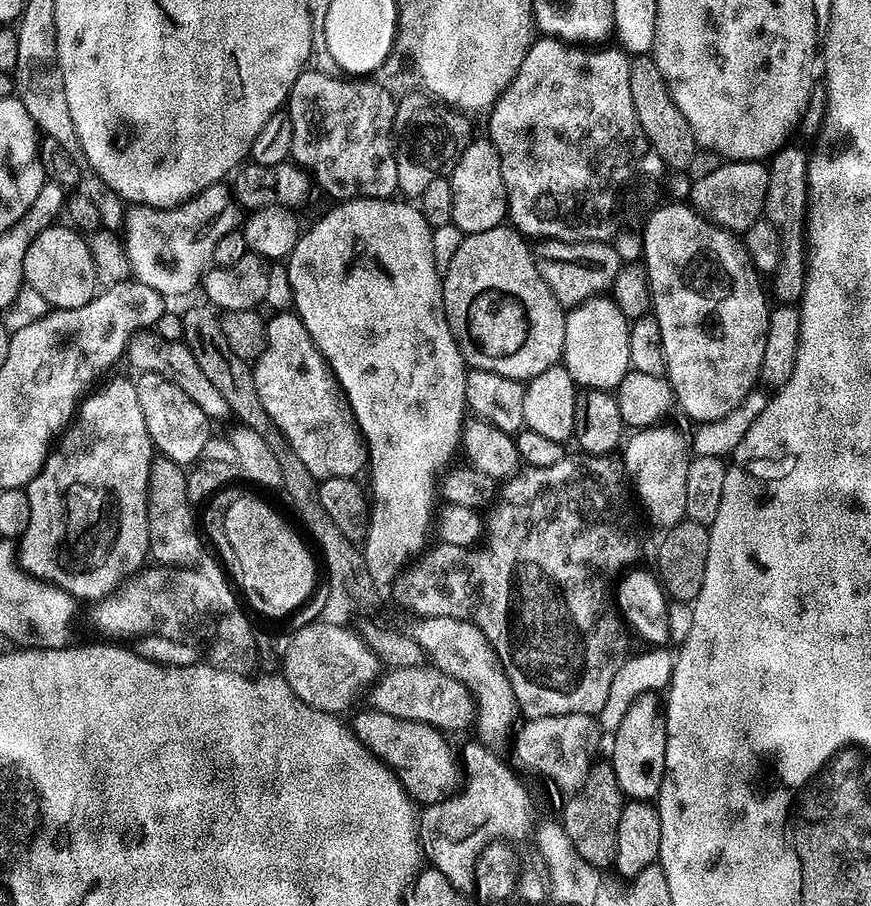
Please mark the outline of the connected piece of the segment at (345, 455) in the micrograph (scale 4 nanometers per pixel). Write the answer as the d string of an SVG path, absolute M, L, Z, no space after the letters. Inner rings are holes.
M288 310L268 324L268 349L254 364L258 398L277 429L284 431L296 456L316 478L359 477L369 463L366 441L340 381L328 369L308 328Z

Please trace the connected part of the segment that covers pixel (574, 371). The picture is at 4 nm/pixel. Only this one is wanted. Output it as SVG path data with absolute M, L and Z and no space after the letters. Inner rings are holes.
M611 295L591 296L565 315L566 338L562 363L581 388L615 390L632 368L630 362L630 318L622 314Z

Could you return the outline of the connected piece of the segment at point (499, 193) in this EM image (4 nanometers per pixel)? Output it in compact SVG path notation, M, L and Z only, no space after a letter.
M473 139L450 172L454 194L452 223L465 234L499 228L508 215L508 187L502 174L500 151L492 144L491 139L483 139Z

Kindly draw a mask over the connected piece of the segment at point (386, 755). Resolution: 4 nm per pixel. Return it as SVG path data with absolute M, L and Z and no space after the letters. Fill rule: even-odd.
M375 710L360 712L350 727L374 755L395 772L413 800L427 806L456 795L462 784L462 764L447 735L433 724L403 720Z

